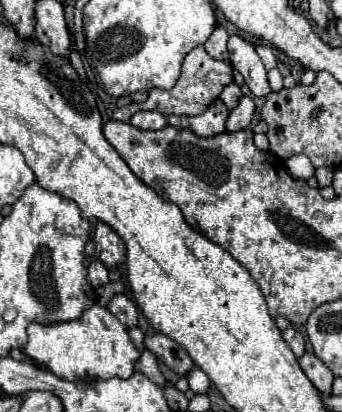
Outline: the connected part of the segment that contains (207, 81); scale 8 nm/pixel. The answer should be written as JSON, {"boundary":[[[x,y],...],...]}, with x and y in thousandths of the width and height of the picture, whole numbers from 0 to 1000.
{"boundary":[[[576,112],[564,117],[541,146],[535,146],[535,160],[529,160],[529,184],[523,194],[512,199],[512,209],[500,218],[465,218],[465,214],[447,214],[436,223],[436,238],[412,252],[401,248],[383,248],[377,257],[360,257],[360,262],[342,262],[330,272],[330,291],[354,291],[354,296],[377,296],[377,286],[401,272],[401,267],[465,267],[477,282],[500,282],[500,277],[541,277],[541,282],[576,282],[576,277],[594,277],[635,238],[640,228],[652,223],[658,209],[670,209],[681,199],[681,160],[670,150],[652,150],[652,146],[629,146],[617,141],[594,112]]]}

